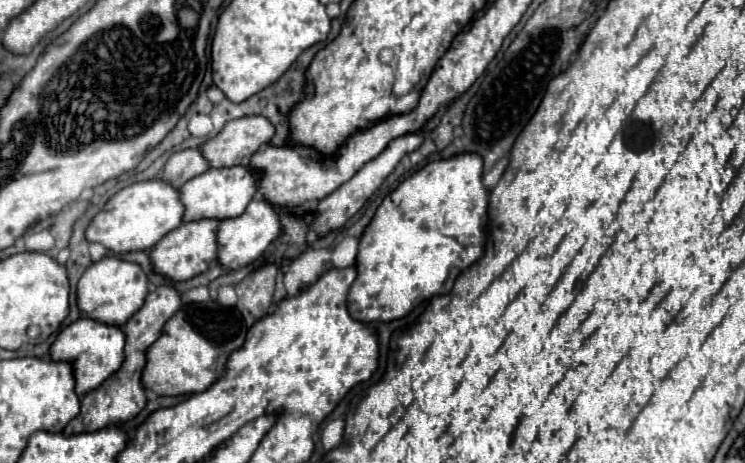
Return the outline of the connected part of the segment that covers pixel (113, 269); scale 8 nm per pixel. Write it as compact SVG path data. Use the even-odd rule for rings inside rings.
M106 257L98 263L92 263L80 277L76 287L76 303L86 317L98 323L122 327L122 323L126 323L126 319L130 319L130 315L134 315L134 311L142 307L146 293L148 293L148 281L144 271L136 263Z

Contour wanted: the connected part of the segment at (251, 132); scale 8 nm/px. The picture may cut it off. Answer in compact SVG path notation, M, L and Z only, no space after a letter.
M260 115L242 117L226 123L226 127L212 139L208 139L200 151L210 167L234 167L246 165L264 143L274 135L274 125Z

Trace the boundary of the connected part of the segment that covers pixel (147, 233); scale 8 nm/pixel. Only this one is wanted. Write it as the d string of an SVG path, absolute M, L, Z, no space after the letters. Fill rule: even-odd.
M162 179L132 183L106 201L102 211L94 215L94 219L86 227L84 237L90 243L104 245L112 253L146 251L182 223L182 211L184 207L178 199L178 191Z

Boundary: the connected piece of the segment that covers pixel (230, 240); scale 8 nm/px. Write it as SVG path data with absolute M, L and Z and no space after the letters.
M254 199L248 203L246 211L234 219L226 219L218 223L216 239L218 239L218 263L226 271L234 271L240 267L250 265L260 255L264 255L274 239L278 239L282 233L280 217L276 215L274 207L264 199Z

